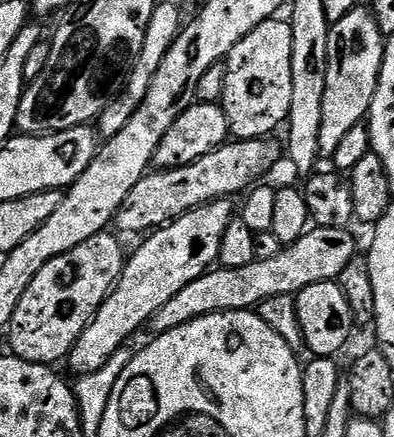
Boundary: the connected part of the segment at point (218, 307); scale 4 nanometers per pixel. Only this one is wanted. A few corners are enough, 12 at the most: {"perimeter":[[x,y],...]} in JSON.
{"perimeter":[[312,227],[273,258],[216,267],[151,317],[168,332],[338,281],[357,254],[345,228]]}

